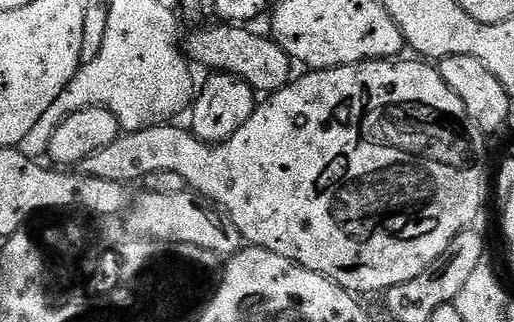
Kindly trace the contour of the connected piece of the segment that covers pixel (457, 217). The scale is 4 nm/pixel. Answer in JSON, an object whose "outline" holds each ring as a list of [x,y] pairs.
{"outline":[[[424,59],[404,60],[363,61],[337,69],[305,72],[305,77],[297,76],[286,88],[261,100],[250,119],[246,119],[246,123],[242,123],[242,127],[238,127],[238,131],[234,131],[230,139],[218,145],[209,145],[206,141],[198,140],[187,128],[179,129],[176,123],[151,125],[133,133],[124,133],[114,139],[110,147],[102,147],[102,151],[94,151],[94,155],[80,162],[79,172],[94,179],[106,179],[110,183],[124,185],[128,181],[143,182],[144,177],[154,171],[175,171],[177,175],[182,175],[182,179],[186,179],[191,192],[223,210],[234,223],[234,227],[238,227],[241,238],[249,246],[268,249],[274,255],[282,255],[310,271],[329,277],[335,285],[341,285],[353,295],[383,294],[426,271],[446,251],[455,237],[473,224],[471,221],[479,215],[480,208],[484,205],[484,196],[488,193],[488,149],[484,146],[485,134],[472,122],[470,115],[466,115],[462,99],[458,99],[458,95],[454,95],[454,91],[446,87],[435,64]]]}

